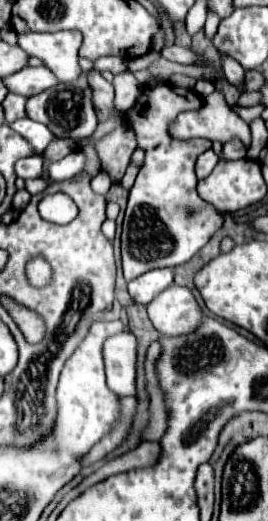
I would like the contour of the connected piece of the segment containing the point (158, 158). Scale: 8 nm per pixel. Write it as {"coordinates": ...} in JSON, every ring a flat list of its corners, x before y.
{"coordinates":[[162,84,156,88,146,88,144,92,144,104,136,106,136,112,128,112,126,120,128,126,134,128,138,136,138,148,146,150,142,172,138,172,138,178,134,186,130,188,128,196,128,208,124,216,124,228,122,228,122,268,126,282,134,280,136,276,164,266,178,266,188,262,210,238,214,232,218,232,224,226,226,212,218,210,216,206,210,206,210,202,204,202,196,192,196,176,194,176,194,162,198,154,208,150,212,146,210,140,172,140,168,136,168,124,184,110,200,108,202,100,192,90,182,90,170,84]]}

